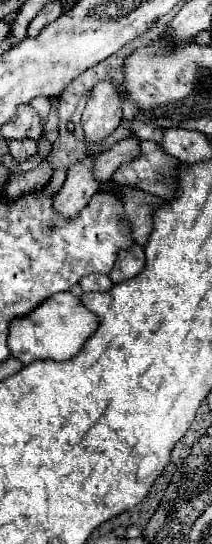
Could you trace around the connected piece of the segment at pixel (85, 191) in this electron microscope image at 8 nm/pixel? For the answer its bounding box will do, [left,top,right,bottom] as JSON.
[52,152,100,220]

